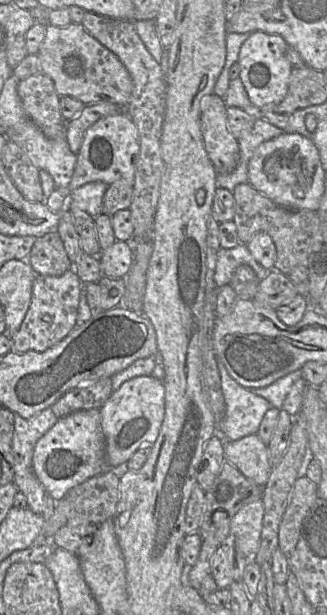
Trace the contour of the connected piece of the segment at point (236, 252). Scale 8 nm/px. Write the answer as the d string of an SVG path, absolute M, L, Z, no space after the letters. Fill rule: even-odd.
M239 243L233 248L221 247L219 250L214 272L216 286L220 288L230 284L235 269L243 264L250 266L260 280L268 276L269 270L253 258L246 244Z

